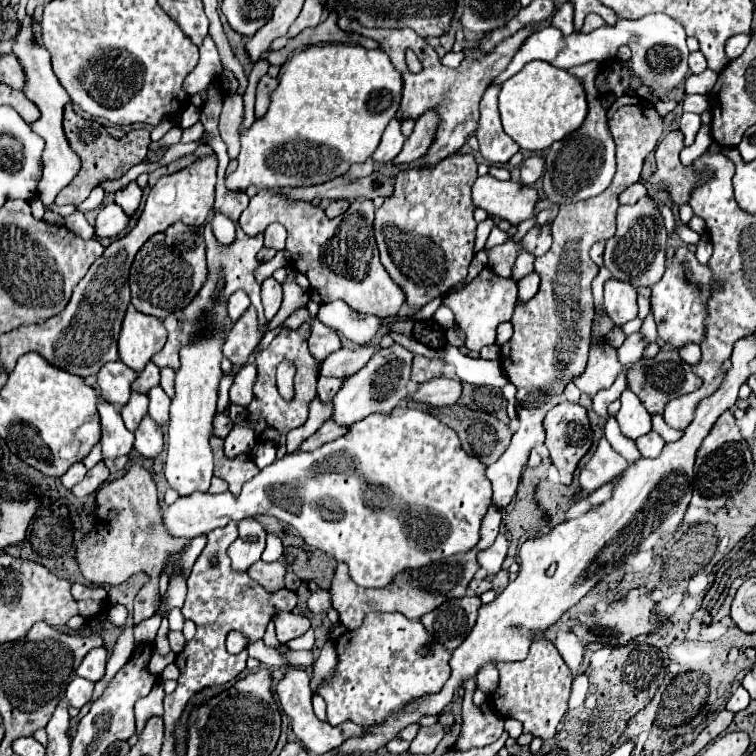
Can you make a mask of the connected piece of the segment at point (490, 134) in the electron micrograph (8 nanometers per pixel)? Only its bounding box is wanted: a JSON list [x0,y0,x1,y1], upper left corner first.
[476,85,520,163]

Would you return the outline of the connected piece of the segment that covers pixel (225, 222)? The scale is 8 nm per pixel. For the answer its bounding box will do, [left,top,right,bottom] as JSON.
[210,215,234,243]

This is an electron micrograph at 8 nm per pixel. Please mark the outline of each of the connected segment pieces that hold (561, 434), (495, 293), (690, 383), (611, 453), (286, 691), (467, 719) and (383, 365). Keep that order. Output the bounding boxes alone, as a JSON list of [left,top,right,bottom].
[[544,401,592,485],[442,267,516,351],[628,347,702,413],[576,437,628,499],[276,665,362,753],[454,679,504,751],[332,345,412,427]]

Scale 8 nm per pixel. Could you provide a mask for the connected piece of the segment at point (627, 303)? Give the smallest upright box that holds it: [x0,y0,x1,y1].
[604,279,638,327]

